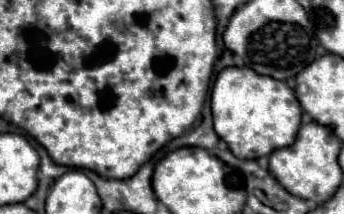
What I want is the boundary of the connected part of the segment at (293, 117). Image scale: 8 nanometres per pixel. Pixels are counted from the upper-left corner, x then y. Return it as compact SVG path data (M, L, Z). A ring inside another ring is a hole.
M224 68L212 86L212 116L216 134L238 158L260 158L294 144L302 122L302 108L286 82L260 76L252 68Z

